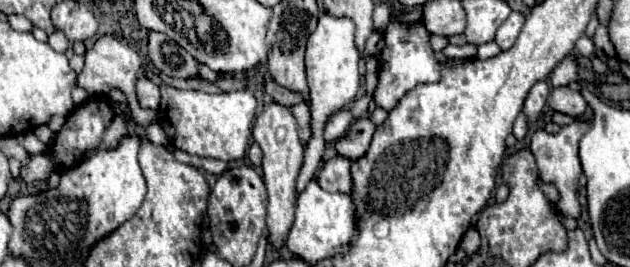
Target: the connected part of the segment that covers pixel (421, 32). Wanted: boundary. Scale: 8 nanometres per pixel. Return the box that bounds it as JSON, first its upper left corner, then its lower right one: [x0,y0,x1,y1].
[374,20,442,110]

